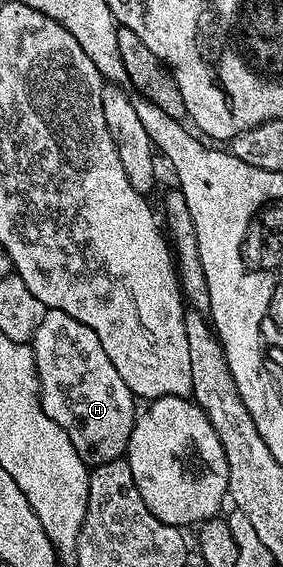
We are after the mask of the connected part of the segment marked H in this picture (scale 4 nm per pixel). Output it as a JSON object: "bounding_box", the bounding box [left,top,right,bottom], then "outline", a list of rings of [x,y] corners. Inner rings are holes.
{"bounding_box":[31,309,135,466],"outline":[[[46,309],[31,348],[41,384],[43,411],[67,431],[67,439],[75,443],[75,451],[90,466],[122,460],[133,430],[135,398],[119,371],[115,371],[115,363],[107,359],[99,335],[63,311]]]}

